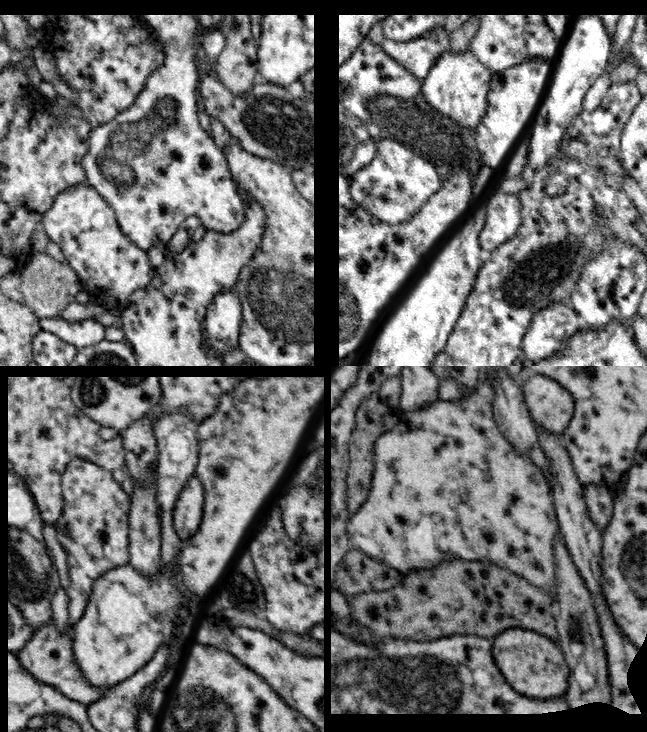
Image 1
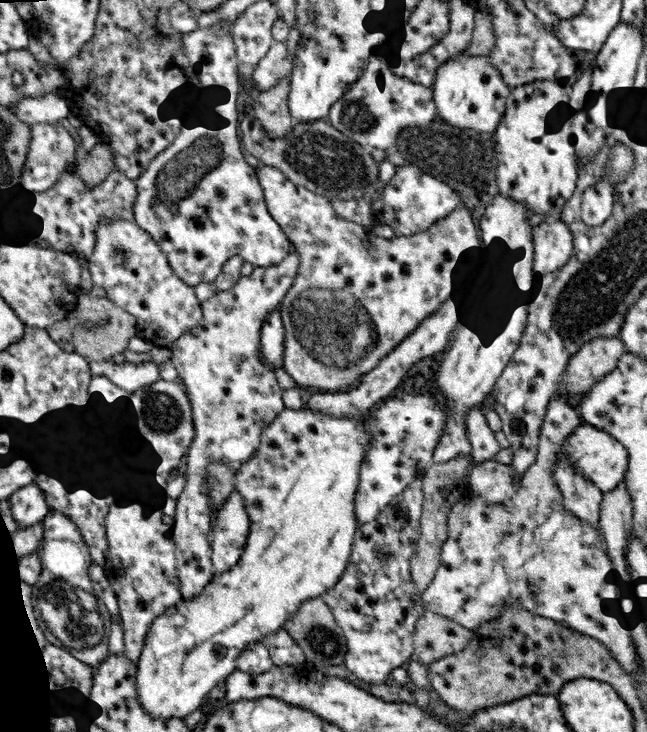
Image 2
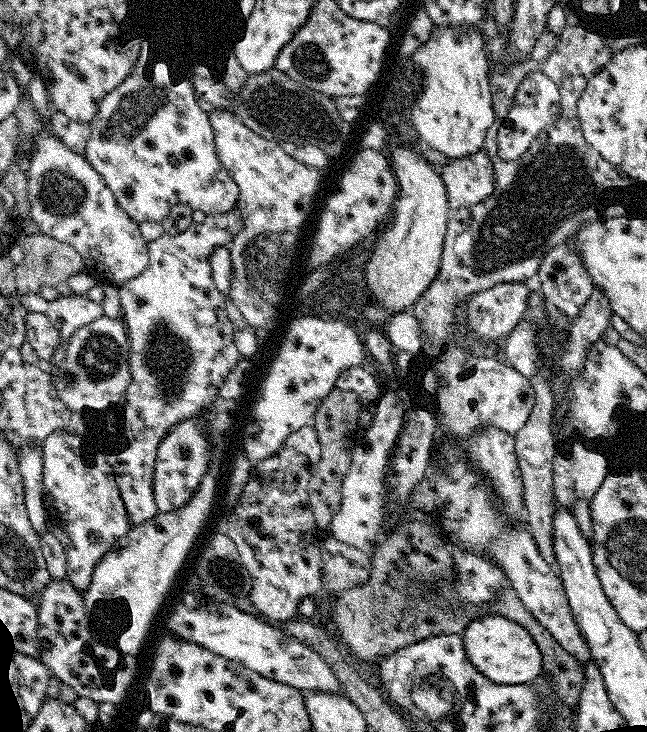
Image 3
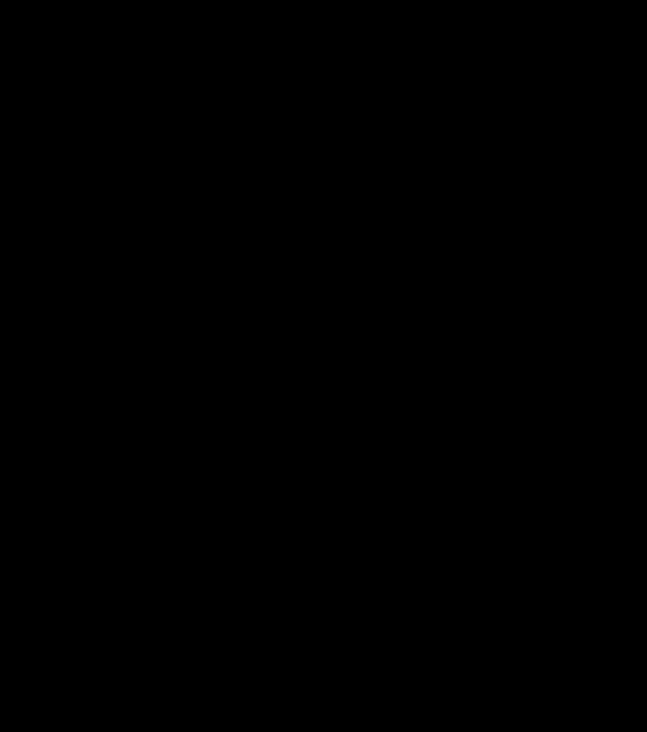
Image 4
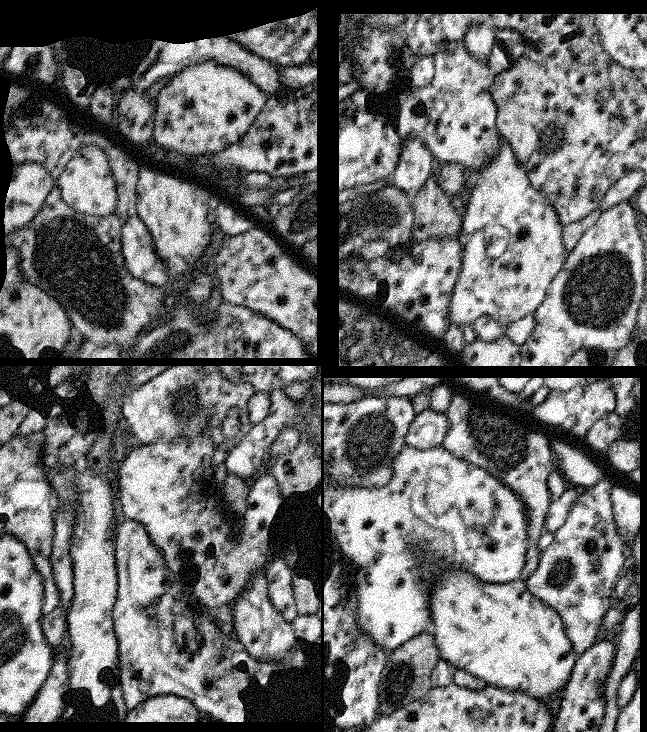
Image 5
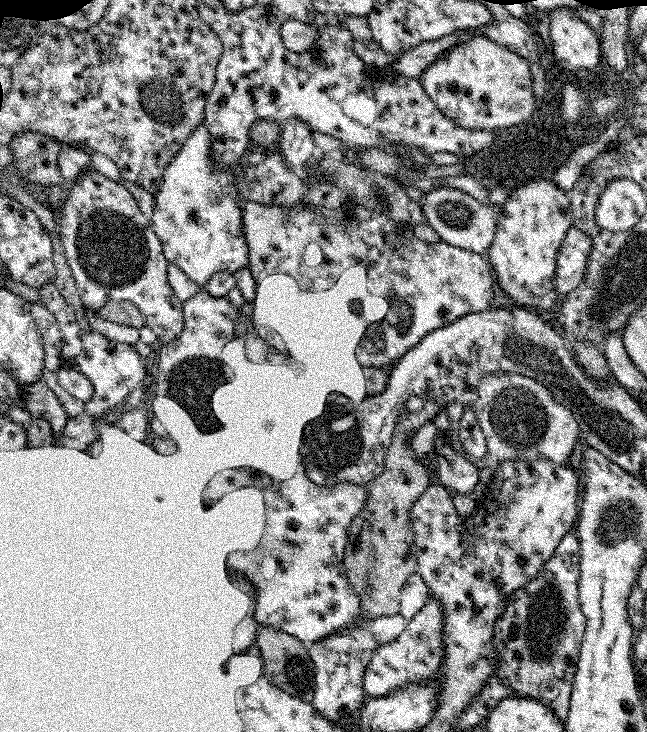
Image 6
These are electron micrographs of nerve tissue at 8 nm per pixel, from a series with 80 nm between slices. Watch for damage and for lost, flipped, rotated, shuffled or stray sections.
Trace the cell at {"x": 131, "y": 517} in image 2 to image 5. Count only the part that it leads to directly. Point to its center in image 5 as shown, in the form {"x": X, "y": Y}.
{"x": 577, "y": 574}

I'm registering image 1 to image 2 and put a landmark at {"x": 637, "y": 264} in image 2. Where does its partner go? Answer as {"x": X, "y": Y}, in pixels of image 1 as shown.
{"x": 595, "y": 244}

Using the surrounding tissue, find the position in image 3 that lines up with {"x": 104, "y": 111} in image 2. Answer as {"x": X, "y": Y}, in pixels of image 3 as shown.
{"x": 51, "y": 48}

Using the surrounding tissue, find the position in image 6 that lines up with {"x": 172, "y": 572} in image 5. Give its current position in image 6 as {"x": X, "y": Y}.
{"x": 526, "y": 578}

